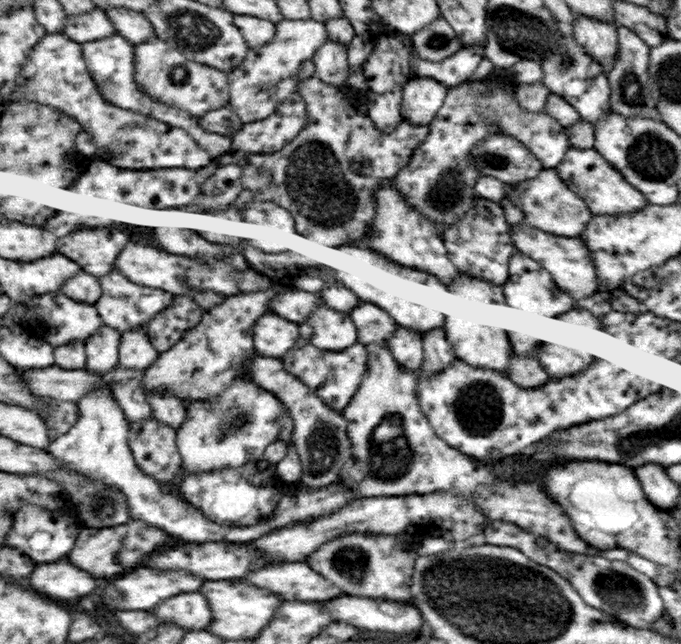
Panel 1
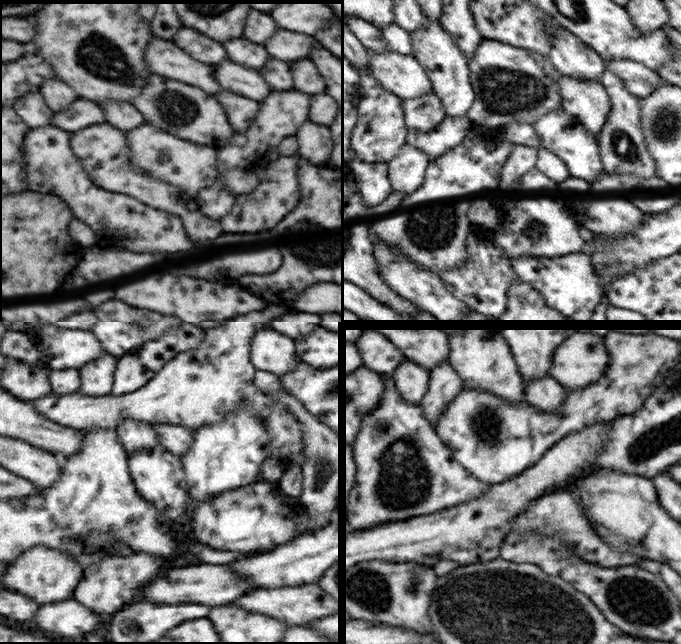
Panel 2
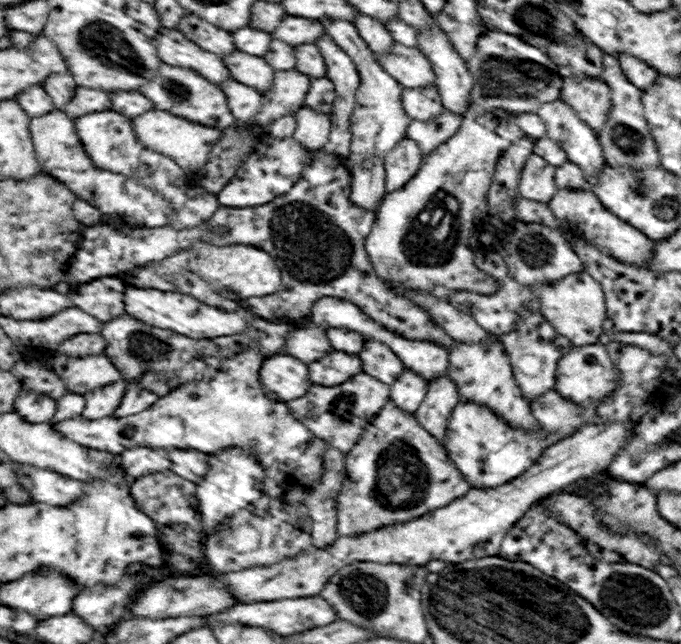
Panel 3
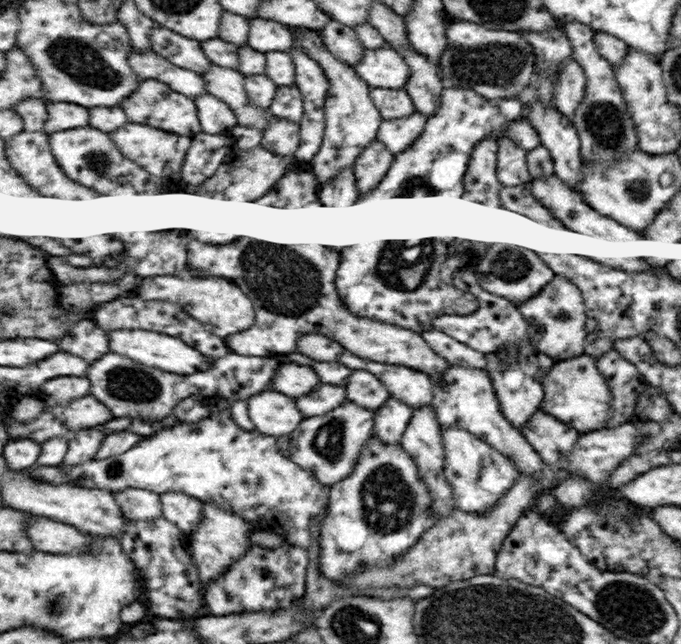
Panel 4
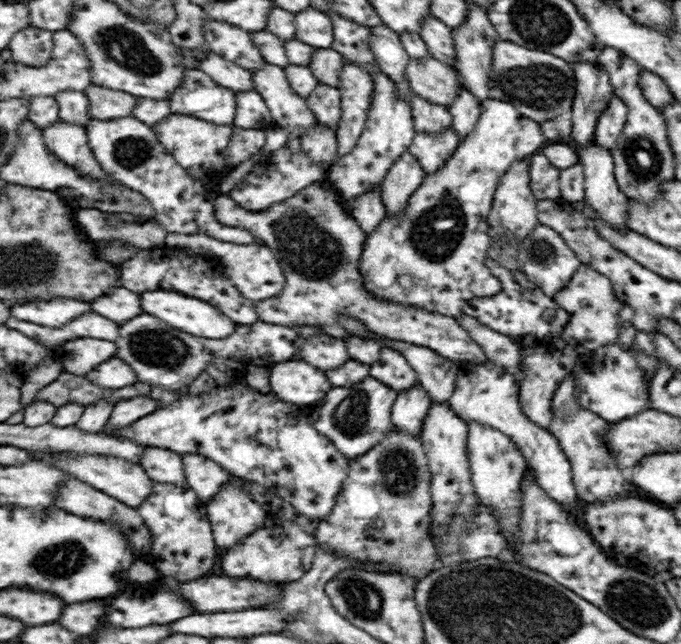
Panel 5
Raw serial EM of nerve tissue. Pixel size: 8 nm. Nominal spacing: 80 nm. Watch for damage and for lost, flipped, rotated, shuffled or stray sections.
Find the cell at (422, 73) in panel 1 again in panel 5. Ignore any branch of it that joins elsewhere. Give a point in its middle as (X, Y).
(432, 151)

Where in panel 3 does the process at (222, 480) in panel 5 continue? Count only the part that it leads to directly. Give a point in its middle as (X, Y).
(189, 464)

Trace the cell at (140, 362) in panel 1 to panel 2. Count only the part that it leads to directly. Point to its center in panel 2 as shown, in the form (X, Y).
(131, 375)

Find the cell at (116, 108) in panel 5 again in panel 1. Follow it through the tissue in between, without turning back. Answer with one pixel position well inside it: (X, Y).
(97, 25)

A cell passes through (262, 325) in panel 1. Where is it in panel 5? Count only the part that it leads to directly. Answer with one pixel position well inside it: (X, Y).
(297, 382)

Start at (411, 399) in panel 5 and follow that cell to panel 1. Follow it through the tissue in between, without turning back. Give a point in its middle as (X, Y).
(405, 344)

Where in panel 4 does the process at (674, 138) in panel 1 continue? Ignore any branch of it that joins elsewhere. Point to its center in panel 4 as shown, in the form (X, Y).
(632, 191)

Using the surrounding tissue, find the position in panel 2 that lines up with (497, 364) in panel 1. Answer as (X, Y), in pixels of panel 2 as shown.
(501, 379)

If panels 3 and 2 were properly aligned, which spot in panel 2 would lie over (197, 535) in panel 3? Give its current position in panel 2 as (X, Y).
(192, 523)

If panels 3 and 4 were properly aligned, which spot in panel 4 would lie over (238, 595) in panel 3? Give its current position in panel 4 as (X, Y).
(232, 636)

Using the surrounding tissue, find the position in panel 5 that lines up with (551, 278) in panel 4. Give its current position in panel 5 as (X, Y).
(578, 269)

